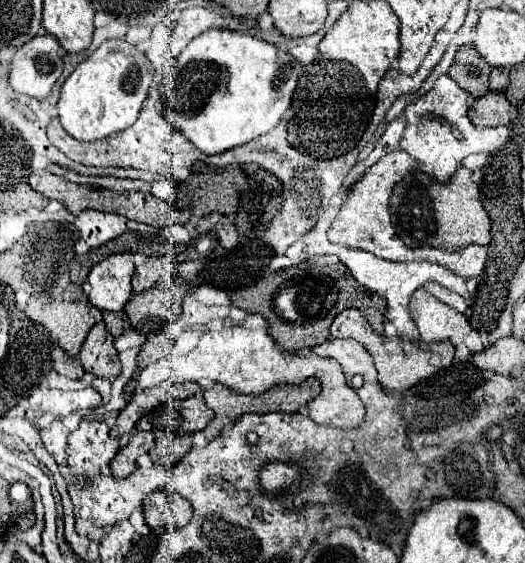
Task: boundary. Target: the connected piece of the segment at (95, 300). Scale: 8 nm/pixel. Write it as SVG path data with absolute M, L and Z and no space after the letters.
M130 252L110 254L106 260L94 264L88 274L88 282L92 286L88 300L100 310L122 310L132 296L132 274L134 262Z

